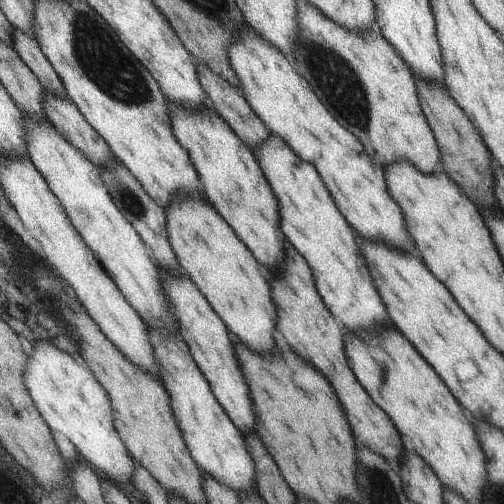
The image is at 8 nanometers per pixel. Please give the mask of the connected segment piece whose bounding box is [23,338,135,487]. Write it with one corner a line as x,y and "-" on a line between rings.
39,338
32,354
27,356
23,381
51,431
64,434
100,476
106,476
118,487
131,482
133,458
116,432
110,397
88,367
78,364
65,350
46,342
46,338

